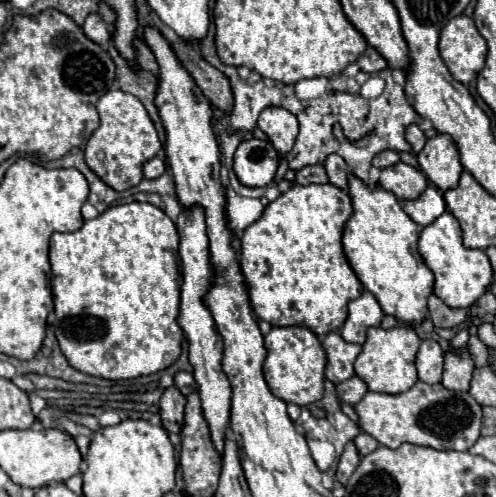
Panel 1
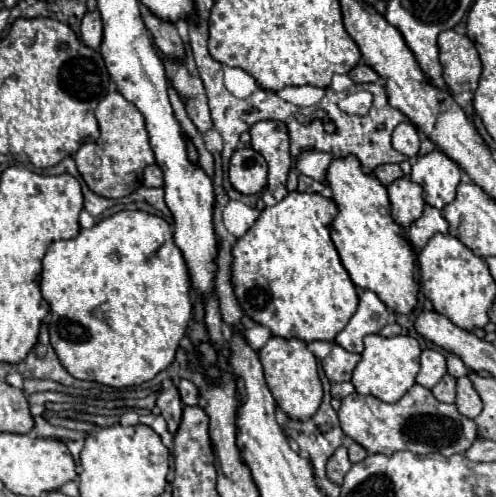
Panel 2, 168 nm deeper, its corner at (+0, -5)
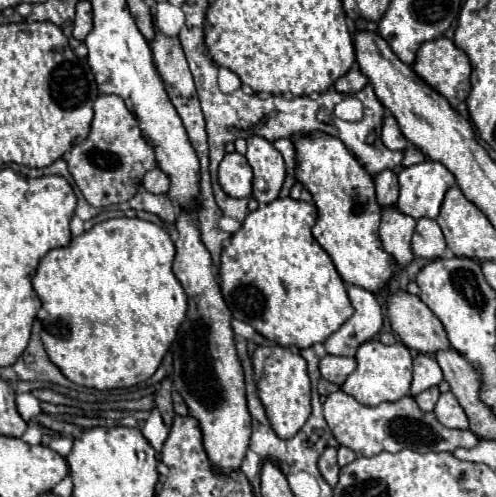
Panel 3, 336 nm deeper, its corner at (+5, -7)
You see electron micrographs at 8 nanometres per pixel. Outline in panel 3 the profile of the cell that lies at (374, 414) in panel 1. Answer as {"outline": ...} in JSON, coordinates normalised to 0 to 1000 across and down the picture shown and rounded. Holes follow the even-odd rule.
{"outline":[[[679,787],[659,799],[651,815],[651,835],[683,895],[712,903],[720,915],[760,915],[768,907],[800,911],[808,903],[829,903],[841,911],[889,911],[917,907],[921,899],[958,899],[966,891],[966,883],[946,863],[905,863],[893,851],[885,851],[877,831],[849,827],[829,795],[808,799],[792,811],[740,819],[728,815],[716,799]]]}

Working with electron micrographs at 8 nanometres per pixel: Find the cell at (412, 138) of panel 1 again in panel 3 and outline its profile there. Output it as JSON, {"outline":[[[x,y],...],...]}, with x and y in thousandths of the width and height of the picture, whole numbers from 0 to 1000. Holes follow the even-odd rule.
{"outline":[[[792,231],[776,235],[768,280],[772,280],[776,296],[788,300],[788,304],[813,304],[821,296],[821,280],[813,276],[813,268],[808,268],[808,260],[804,260],[804,252],[800,252]]]}

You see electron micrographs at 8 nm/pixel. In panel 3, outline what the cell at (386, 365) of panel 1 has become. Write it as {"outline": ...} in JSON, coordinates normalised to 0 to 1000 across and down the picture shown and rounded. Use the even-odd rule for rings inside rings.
{"outline":[[[736,686],[720,714],[720,742],[696,763],[688,783],[716,799],[732,815],[764,815],[772,807],[800,807],[817,795],[825,795],[829,763],[833,763],[833,718],[825,702],[813,690],[796,694],[772,694],[768,686]]]}

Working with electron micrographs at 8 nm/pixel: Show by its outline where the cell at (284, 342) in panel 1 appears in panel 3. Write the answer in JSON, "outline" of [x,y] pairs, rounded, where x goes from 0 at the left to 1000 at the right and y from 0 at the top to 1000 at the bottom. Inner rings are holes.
{"outline":[[[518,698],[510,710],[510,742],[518,759],[522,799],[546,847],[546,859],[567,883],[591,879],[627,835],[627,763],[619,755],[615,722],[583,698]]]}

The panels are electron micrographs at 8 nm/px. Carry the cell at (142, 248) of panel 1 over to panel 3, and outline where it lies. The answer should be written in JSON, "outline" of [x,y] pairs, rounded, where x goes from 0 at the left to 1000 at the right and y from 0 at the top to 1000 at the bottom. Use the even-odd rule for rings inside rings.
{"outline":[[[236,437],[236,441],[220,441],[208,449],[196,449],[188,461],[179,461],[175,469],[147,477],[143,489],[135,497],[115,497],[103,501],[79,529],[75,549],[67,557],[67,581],[83,602],[85,620],[99,630],[99,638],[87,646],[87,666],[83,666],[83,684],[91,694],[91,706],[99,714],[99,722],[127,746],[127,755],[135,763],[143,763],[155,775],[188,781],[196,785],[236,783],[236,779],[268,779],[284,767],[296,767],[317,738],[329,726],[329,714],[337,710],[337,702],[345,698],[361,654],[373,646],[377,638],[377,594],[369,590],[369,577],[361,569],[361,561],[353,561],[349,549],[349,521],[353,521],[353,497],[349,485],[341,481],[341,469],[321,461],[317,453],[288,445],[288,441],[260,441],[260,437]]]}

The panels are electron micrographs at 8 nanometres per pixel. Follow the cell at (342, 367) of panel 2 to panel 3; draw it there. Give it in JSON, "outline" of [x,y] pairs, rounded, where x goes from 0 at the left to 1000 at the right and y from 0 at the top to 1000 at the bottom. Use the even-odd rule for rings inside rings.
{"outline":[[[655,714],[643,726],[643,742],[651,763],[688,775],[704,751],[712,751],[720,738],[720,726],[712,718],[679,718],[679,714]]]}

